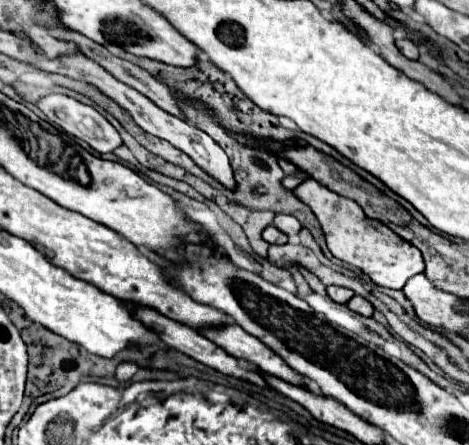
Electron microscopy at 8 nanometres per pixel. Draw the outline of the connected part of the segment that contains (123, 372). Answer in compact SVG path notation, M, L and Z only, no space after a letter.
M120 363L120 365L116 367L114 377L116 377L120 383L126 383L126 381L130 381L130 379L134 377L136 371L138 371L138 367L136 367L134 363Z

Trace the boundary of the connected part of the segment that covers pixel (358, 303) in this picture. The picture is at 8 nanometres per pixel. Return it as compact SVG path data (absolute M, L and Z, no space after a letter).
M354 295L346 305L348 305L350 311L354 311L354 313L358 313L358 315L364 315L364 317L372 317L372 313L374 313L372 303L366 301L366 299L360 297L360 295Z

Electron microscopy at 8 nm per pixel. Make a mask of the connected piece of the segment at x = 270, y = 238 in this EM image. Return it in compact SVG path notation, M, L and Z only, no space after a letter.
M270 225L270 227L262 233L262 237L264 237L268 243L288 243L288 237L286 237L282 231L278 231L274 225Z

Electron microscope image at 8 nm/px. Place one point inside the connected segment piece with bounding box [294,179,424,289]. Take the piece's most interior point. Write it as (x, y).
(388, 260)

